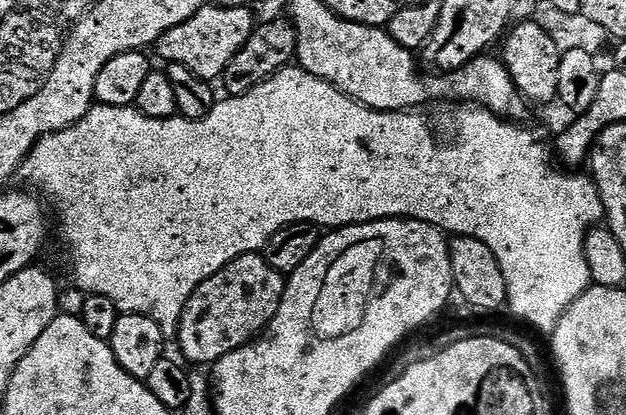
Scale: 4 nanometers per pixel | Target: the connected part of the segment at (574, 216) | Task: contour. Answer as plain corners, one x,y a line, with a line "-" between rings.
290,66
290,67
287,67
287,68
284,68
284,69
283,69
283,70
279,70
279,71
278,71
278,72
276,72
276,73
275,73
275,74
274,74
274,75
273,75
273,76
272,76
272,77
271,77
271,78
270,78
270,79
269,79
269,80
268,80
268,81
267,81
267,82
263,82
263,83
262,83
262,84
260,84
260,85
259,85
259,86
255,86
255,87
254,87
254,88
252,88
252,89
251,89
251,90
247,90
247,91
246,91
246,92
245,92
245,93
244,93
244,94
243,94
243,95
241,95
241,96
229,96
229,97
228,97
228,98
224,98
224,99
225,99
225,100
221,100
221,99
218,99
218,100
217,100
217,101
216,101
216,103
214,103
214,106
213,106
213,108
212,108
212,109
211,109
211,111
209,111
209,113
208,113
208,114
206,114
206,116
205,116
205,117
204,117
204,118
202,118
202,119
201,119
201,120
189,120
189,119
188,119
188,118
186,118
186,117
185,117
185,116
182,116
182,115
180,115
180,114
178,114
178,115
175,115
175,116
172,116
172,117
171,117
171,118
167,118
167,119
166,119
166,120
164,120
164,119
163,119
163,118
147,118
147,114
143,114
143,113
142,113
142,112
141,112
141,111
140,111
140,110
139,110
139,109
138,109
138,108
137,108
137,107
135,107
135,106
134,106
134,107
132,107
132,108
120,108
120,107
119,107
119,106
107,106
107,105
106,105
106,104
97,104
97,105
96,105
96,106
94,106
94,107
92,107
92,108
90,108
90,109
89,109
89,112
88,112
88,113
87,113
87,115
86,115
86,116
85,116
85,117
84,117
84,118
83,118
83,119
81,119
81,120
80,120
80,121
79,121
79,122
75,122
75,123
74,123
74,124
73,124
73,125
71,125
71,127
69,127
69,128
64,128
64,129
63,129
63,130
59,130
59,131
58,131
58,132
52,132
52,133
51,133
51,134
47,134
47,135
46,135
46,136
43,136
43,137
41,137
41,139
40,139
40,140
38,140
38,141
37,141
37,144
36,144
36,145
35,145
35,147
34,147
34,148
33,148
33,149
32,149
32,150
30,150
30,152
29,152
29,153
28,153
28,154
27,154
27,158
26,158
26,159
25,159
25,160
24,160
24,162
22,162
22,163
21,163
21,167
20,167
20,169
19,169
19,176
20,176
20,178
21,178
21,177
22,177
22,178
23,178
23,179
25,179
25,180
26,180
26,182
27,182
27,183
29,183
29,184
30,184
30,186
29,186
29,185
28,185
28,187
29,187
29,188
30,188
30,189
33,189
33,188
41,188
41,192
42,192
42,193
41,193
41,192
40,192
40,195
41,195
41,196
42,196
42,197
44,197
44,199
45,199
45,200
46,200
46,201
47,201
47,204
48,204
48,200
47,200
47,199
49,199
49,204
50,204
50,205
49,205
49,204
48,204
48,207
49,207
49,208
50,208
50,209
51,209
51,212
52,212
52,208
51,208
51,207
53,207
53,212
54,212
54,214
55,214
55,215
57,215
57,224
58,224
58,226
59,226
59,227
61,227
61,240
62,240
62,242
63,242
63,243
65,243
65,248
66,248
66,250
67,250
67,251
69,251
69,256
70,256
70,258
71,258
71,259
73,259
73,276
74,276
74,278
75,278
75,279
77,279
77,284
78,284
78,286
79,286
79,287
81,287
81,288
82,288
82,290
83,290
83,291
82,291
82,293
85,293
85,294
88,294
88,295
91,295
91,296
106,296
106,297
107,297
107,298
111,298
111,302
115,302
115,306
116,306
116,307
117,307
117,311
118,311
118,313
121,313
121,314
124,314
124,313
127,313
127,312
137,312
137,313
138,313
138,314
139,314
139,315
140,315
140,316
150,316
150,317
151,317
151,319
152,319
152,320
154,320
154,321
155,321
155,322
159,322
159,326
160,326
160,327
161,327
161,329
162,329
162,330
163,330
163,334
164,334
164,335
165,335
165,336
166,336
166,337
167,337
167,338
173,338
173,337
176,337
176,335
177,335
177,327
178,327
178,326
179,326
179,322
180,322
180,321
181,321
181,315
182,315
182,314
183,314
183,310
184,310
184,309
185,309
185,307
186,307
186,306
187,306
187,302
188,302
188,301
189,301
189,299
190,299
190,298
191,298
191,294
195,294
195,290
196,290
196,289
197,289
197,288
198,288
198,287
199,287
199,285
201,285
201,283
202,283
202,282
203,282
203,281
204,281
204,280
206,280
206,279
207,279
207,278
211,278
211,277
212,277
212,276
213,276
213,275
214,275
214,274
216,274
216,272
218,272
218,271
219,271
219,270
223,270
223,266
227,266
227,265
228,265
228,264
229,264
229,263
231,263
231,262
232,262
232,260
233,260
233,259
234,259
234,258
236,258
236,257
237,257
237,256
242,256
242,255
243,255
243,254
247,254
247,253
248,253
248,252
261,252
261,251
262,251
262,249
264,249
264,247
265,247
265,245
266,245
266,244
268,244
268,242
269,242
269,239
271,239
271,238
272,238
272,237
273,237
273,235
274,235
274,234
276,234
276,232
278,232
278,231
279,231
279,230
283,230
283,229
284,229
284,228
286,228
286,227
287,227
287,226
291,226
291,225
292,225
292,224
295,224
295,223
298,223
298,222
312,222
312,223
314,223
314,224
316,224
316,225
318,225
318,226
320,226
320,227
321,227
321,228
322,228
322,229
325,229
325,230
336,230
336,229
338,229
338,228
343,228
343,227
345,227
345,225
346,225
346,224
369,224
369,223
370,223
370,222
372,222
372,220
395,220
395,219
398,219
398,218
404,218
404,219
407,219
407,220
421,220
421,221
422,221
422,222
423,222
423,223
424,223
424,224
430,224
430,225
431,225
431,226
435,226
435,227
436,227
436,228
439,228
439,229
441,229
441,231
442,231
442,232
444,232
444,233
446,233
446,234
452,234
452,235
453,235
453,236
470,236
470,237
471,237
471,238
475,238
475,239
476,239
476,240
478,240
478,241
479,241
479,242
483,242
483,243
484,243
484,244
485,244
485,245
487,245
487,246
488,246
488,248
489,248
489,249
490,249
490,250
491,250
491,254
495,254
495,258
496,258
496,259
497,259
497,261
498,261
498,262
499,262
499,266
500,266
500,267
501,267
501,269
502,269
502,270
503,270
503,278
504,278
504,279
505,279
505,285
506,285
506,286
507,286
507,294
508,294
508,295
509,295
509,298
508,298
508,301
507,301
507,308
508,308
508,311
510,311
510,310
511,310
511,311
513,311
513,312
514,312
514,314
515,314
515,315
517,315
517,316
518,316
518,318
519,318
519,319
521,319
521,320
526,320
526,322
527,322
527,323
529,323
529,324
530,324
530,326
531,326
531,327
533,327
533,328
538,328
538,330
539,330
539,331
541,331
541,332
545,332
545,334
552,334
552,333
553,333
553,331
555,331
555,329
557,329
557,323
558,323
558,322
560,322
560,321
561,321
561,314
562,314
562,312
565,312
565,311
567,311
567,309
569,309
569,307
571,307
571,305
573,305
573,304
574,304
574,302
576,302
576,300
577,300
577,299
579,299
579,297
581,297
581,295
583,295
583,293
585,293
585,292
586,292
586,291
587,291
587,290
588,290
588,289
589,289
589,288
590,288
590,287
591,287
591,277
590,277
590,274
589,274
589,267
588,267
588,266
587,266
587,258
586,258
586,257
585,257
585,235
587,235
587,234
588,234
588,233
589,233
589,230
590,230
590,228
592,228
592,227
594,227
594,226
597,226
597,225
600,225
600,224
601,224
601,223
602,223
602,221
604,221
604,220
605,220
605,207
604,207
604,206
602,206
602,204
601,204
601,195
600,195
600,194
599,194
599,190
598,190
598,189
597,189
597,183
596,183
596,182
595,182
595,181
594,181
594,180
592,180
592,179
591,179
591,178
590,178
590,177
589,177
589,176
588,176
588,175
585,175
585,176
577,176
577,175
581,175
581,174
578,174
578,173
577,173
577,172
576,172
576,171
573,171
573,170
562,170
562,169
561,169
561,168
560,168
560,167
557,167
557,168
558,168
558,169
557,169
557,168
553,168
553,160
554,160
554,164
555,164
555,148
554,148
554,145
553,145
553,144
552,144
552,143
550,143
550,141
549,141
549,144
548,144
548,142
547,142
547,141
545,141
545,136
544,136
544,134
543,134
543,133
541,133
541,132
540,132
540,130
539,130
539,129
537,129
537,128
521,128
521,127
525,127
525,126
522,126
522,125
521,125
521,124
520,124
520,123
517,123
517,122
514,122
514,121
512,121
512,120
510,120
510,119
508,119
508,118
502,118
502,117
500,117
500,116
497,116
497,115
495,115
495,113
493,113
493,112
491,112
491,111
489,111
489,109
487,109
487,108
482,108
482,107
480,107
480,106
461,106
461,107
458,107
458,108
461,108
461,109
459,109
459,110
458,110
458,112
457,112
457,121
455,121
455,122
454,122
454,124
453,124
453,132
454,132
454,136
453,136
453,141
451,141
451,142
450,142
450,144
444,144
444,142
443,142
443,141
441,141
441,140
440,140
440,138
439,138
439,137
437,137
437,136
436,136
436,134
435,134
435,133
433,133
433,128
432,128
432,126
431,126
431,125
429,125
429,124
428,124
428,122
427,122
427,121
425,121
425,120
424,120
424,118
423,118
423,117
421,117
421,116
417,116
417,115
421,115
421,114
418,114
418,113
417,113
417,112
416,112
416,111
413,111
413,110
406,110
406,111
404,111
404,112
377,112
377,111
376,111
376,110
375,110
375,109
374,109
374,108
368,108
368,107
367,107
367,106
366,106
366,104
361,104
361,103
360,103
360,102
358,102
358,101
357,101
357,100
353,100
353,99
352,99
352,98
350,98
350,97
349,97
349,96
344,96
344,95
343,95
343,93
341,93
341,92
340,92
340,90
339,90
339,89
338,89
338,88
336,88
336,87
335,87
335,86
331,86
331,85
330,85
330,84
328,84
328,83
327,83
327,82
323,82
323,81
322,81
322,80
320,80
320,79
319,79
319,78
315,78
315,74
311,74
311,73
310,73
310,72
307,72
307,71
305,71
305,69
304,69
304,68
302,68
302,67
300,67
300,66

